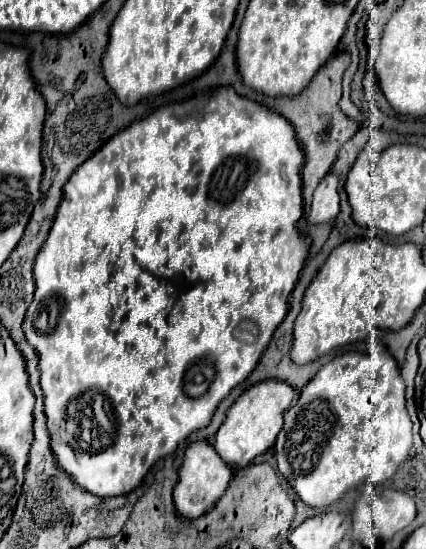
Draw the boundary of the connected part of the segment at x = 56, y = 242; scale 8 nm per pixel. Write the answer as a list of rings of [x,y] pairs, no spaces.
[[[220,86],[196,98],[160,106],[150,116],[132,122],[128,128],[114,134],[76,170],[76,174],[70,176],[64,186],[64,198],[58,206],[56,220],[36,256],[36,292],[24,318],[24,336],[40,358],[40,382],[52,450],[60,468],[64,468],[80,488],[100,498],[132,492],[152,464],[172,454],[182,438],[204,428],[216,406],[254,370],[274,330],[288,312],[288,296],[296,286],[310,250],[310,238],[298,228],[298,220],[304,214],[302,166],[304,150],[288,120],[254,100],[238,96],[232,86]]]

